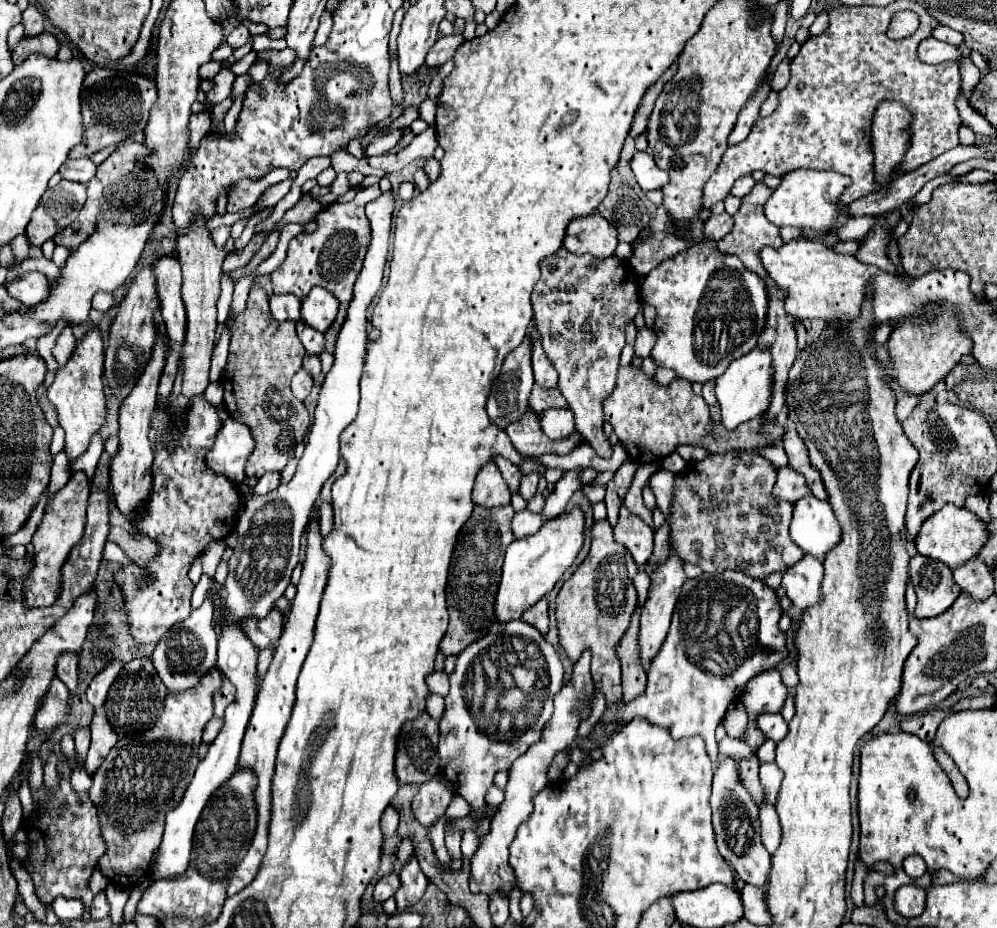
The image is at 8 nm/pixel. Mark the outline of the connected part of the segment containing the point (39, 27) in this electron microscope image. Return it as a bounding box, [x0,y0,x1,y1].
[23,6,43,36]

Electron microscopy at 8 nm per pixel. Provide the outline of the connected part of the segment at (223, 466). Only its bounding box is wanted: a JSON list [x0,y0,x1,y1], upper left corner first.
[207,418,253,484]

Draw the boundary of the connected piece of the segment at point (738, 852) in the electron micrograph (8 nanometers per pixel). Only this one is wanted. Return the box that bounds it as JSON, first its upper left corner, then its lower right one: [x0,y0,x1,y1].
[711,756,771,888]

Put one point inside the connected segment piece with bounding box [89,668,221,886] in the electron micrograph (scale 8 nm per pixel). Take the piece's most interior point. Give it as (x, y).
(144, 776)

